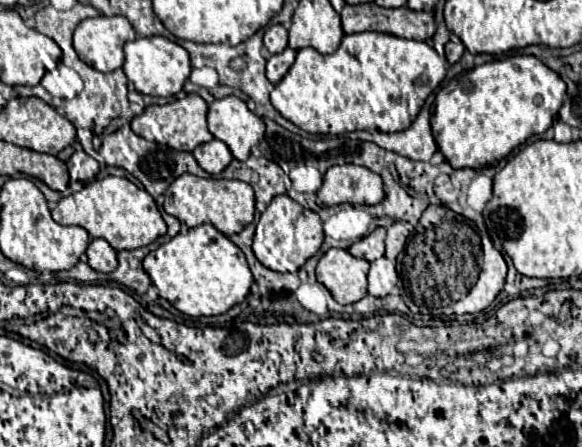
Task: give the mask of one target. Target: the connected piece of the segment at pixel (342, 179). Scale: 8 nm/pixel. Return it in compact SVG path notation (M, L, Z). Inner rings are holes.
M332 165L318 189L318 205L378 205L384 199L383 181L378 173L360 165Z

